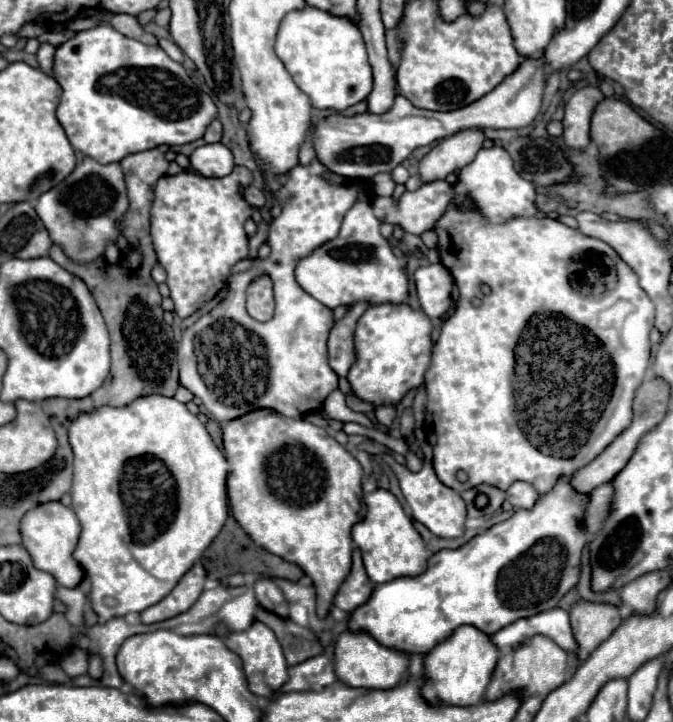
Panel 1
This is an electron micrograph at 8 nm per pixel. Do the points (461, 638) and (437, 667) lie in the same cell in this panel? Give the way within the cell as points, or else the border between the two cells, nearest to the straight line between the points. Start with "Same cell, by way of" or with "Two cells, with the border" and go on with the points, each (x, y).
Same cell, by way of (434, 660)

